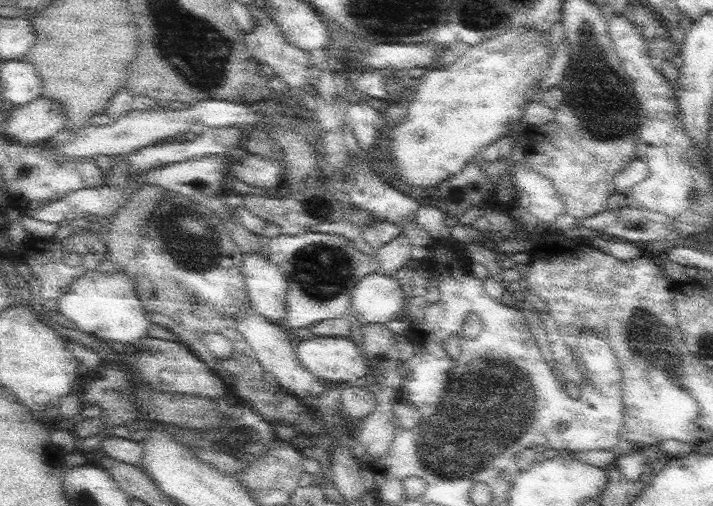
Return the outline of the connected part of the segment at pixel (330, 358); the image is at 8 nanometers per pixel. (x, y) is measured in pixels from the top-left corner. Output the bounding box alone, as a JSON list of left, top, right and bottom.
[296,338,371,385]

